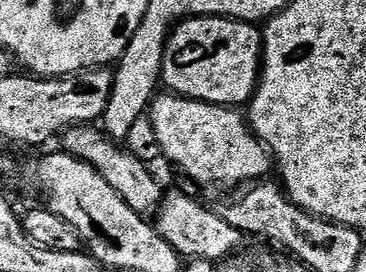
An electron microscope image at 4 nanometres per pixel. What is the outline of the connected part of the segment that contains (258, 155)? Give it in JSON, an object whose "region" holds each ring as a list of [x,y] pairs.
{"region":[[[167,91],[156,96],[151,102],[149,116],[153,123],[153,131],[157,131],[159,152],[168,157],[187,177],[192,177],[199,185],[216,185],[219,189],[235,189],[248,183],[259,183],[264,180],[267,172],[272,172],[273,158],[266,145],[255,135],[248,118],[243,117],[238,108],[225,105],[210,105],[204,101],[190,101],[188,97],[177,97]]]}

